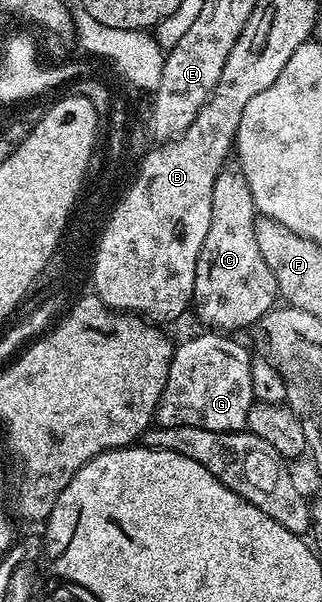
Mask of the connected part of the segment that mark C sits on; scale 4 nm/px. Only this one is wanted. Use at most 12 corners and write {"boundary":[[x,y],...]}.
{"boundary":[[225,163],[195,266],[206,329],[254,327],[278,303],[247,174]]}

